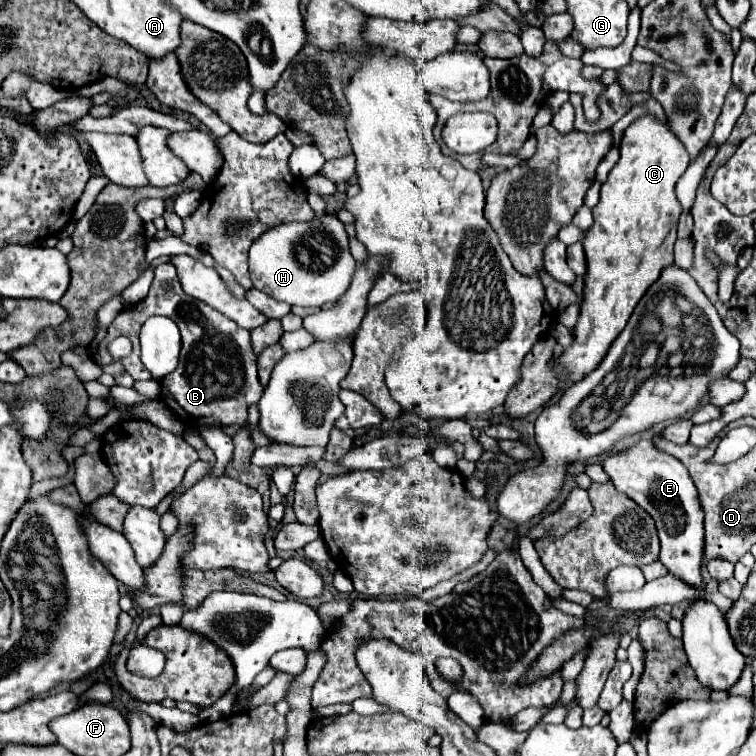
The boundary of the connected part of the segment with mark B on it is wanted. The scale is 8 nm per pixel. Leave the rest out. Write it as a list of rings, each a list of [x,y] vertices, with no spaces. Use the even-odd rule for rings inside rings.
[[[170,264],[156,266],[156,278],[150,286],[146,300],[124,308],[108,326],[108,334],[98,346],[98,364],[100,366],[110,364],[112,358],[106,350],[108,342],[112,342],[116,336],[126,336],[132,342],[132,352],[126,358],[122,358],[122,364],[126,372],[136,380],[148,380],[150,372],[140,362],[140,344],[136,334],[152,314],[160,314],[174,320],[182,334],[182,352],[178,368],[160,382],[162,388],[168,390],[168,394],[162,392],[164,404],[174,414],[178,414],[180,422],[184,422],[186,426],[220,426],[220,424],[244,426],[248,418],[248,408],[252,404],[258,404],[264,390],[258,382],[256,354],[252,350],[250,332],[240,328],[236,322],[228,320],[224,314],[210,308],[202,300],[194,300],[192,296],[188,296],[180,286],[174,266]],[[192,344],[218,344],[218,346],[192,346]]]

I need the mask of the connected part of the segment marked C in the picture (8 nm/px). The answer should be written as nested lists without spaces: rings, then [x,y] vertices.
[[[646,114],[634,120],[624,130],[624,138],[620,144],[620,160],[610,170],[606,182],[600,188],[600,200],[592,208],[594,226],[584,236],[584,252],[588,260],[588,274],[584,282],[586,302],[582,302],[582,312],[574,328],[574,344],[566,348],[562,358],[554,364],[558,376],[562,378],[560,388],[564,386],[566,378],[580,382],[586,374],[590,374],[590,370],[594,370],[594,366],[598,366],[598,362],[610,348],[610,342],[624,330],[638,300],[660,278],[662,270],[672,264],[676,224],[682,212],[682,206],[674,194],[674,186],[678,178],[686,172],[688,164],[690,156],[686,154],[684,144],[676,138],[668,122],[660,122],[652,114]]]

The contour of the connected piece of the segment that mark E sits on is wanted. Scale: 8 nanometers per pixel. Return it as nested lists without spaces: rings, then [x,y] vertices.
[[[638,440],[630,448],[610,454],[602,460],[602,468],[608,474],[614,488],[638,506],[642,506],[656,522],[660,536],[660,562],[670,570],[670,574],[682,578],[694,588],[702,590],[702,544],[704,544],[704,516],[698,506],[698,496],[690,474],[678,458],[658,450],[652,440]]]

